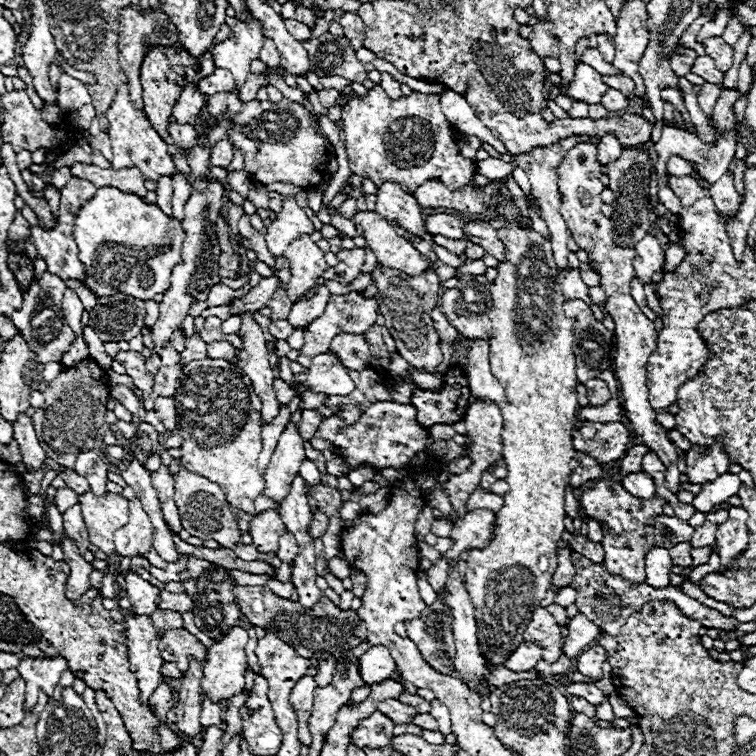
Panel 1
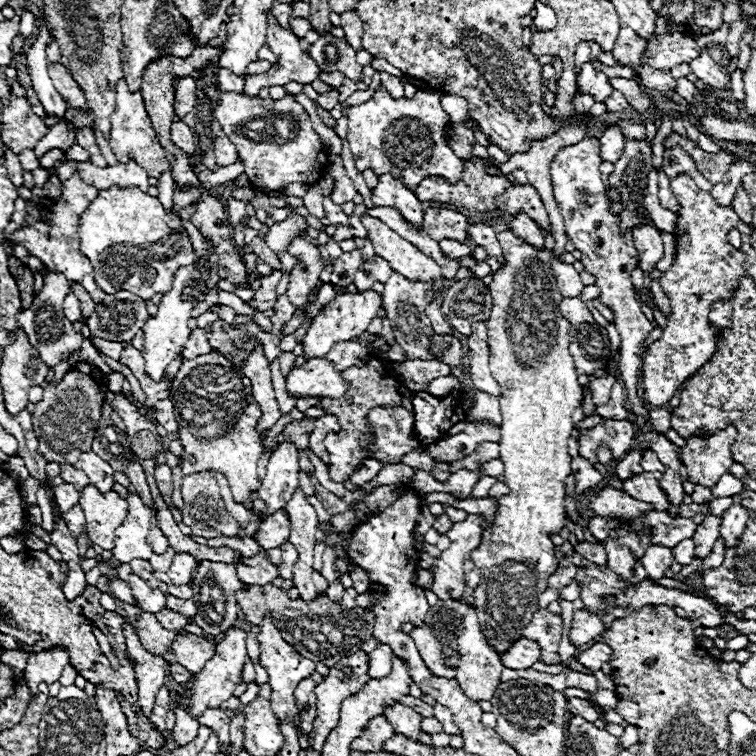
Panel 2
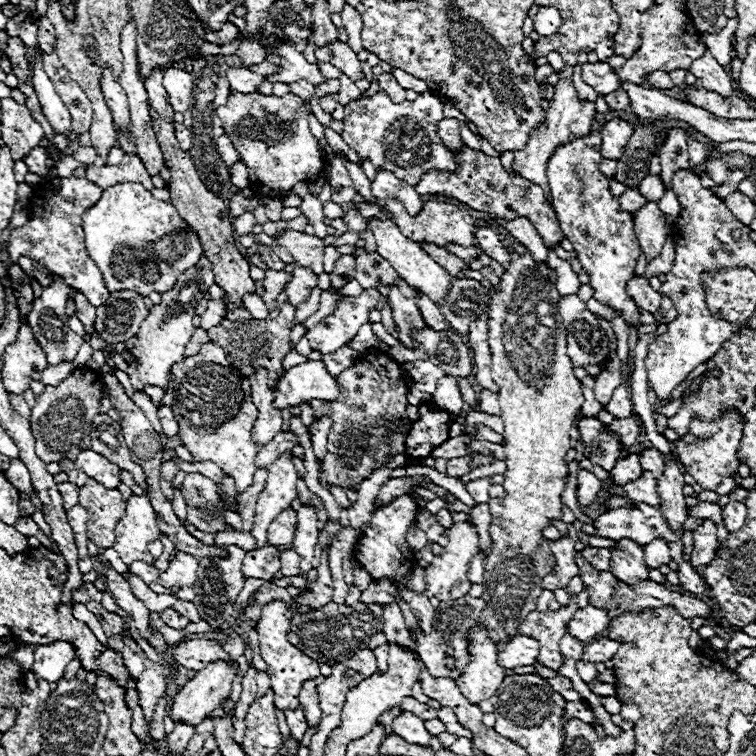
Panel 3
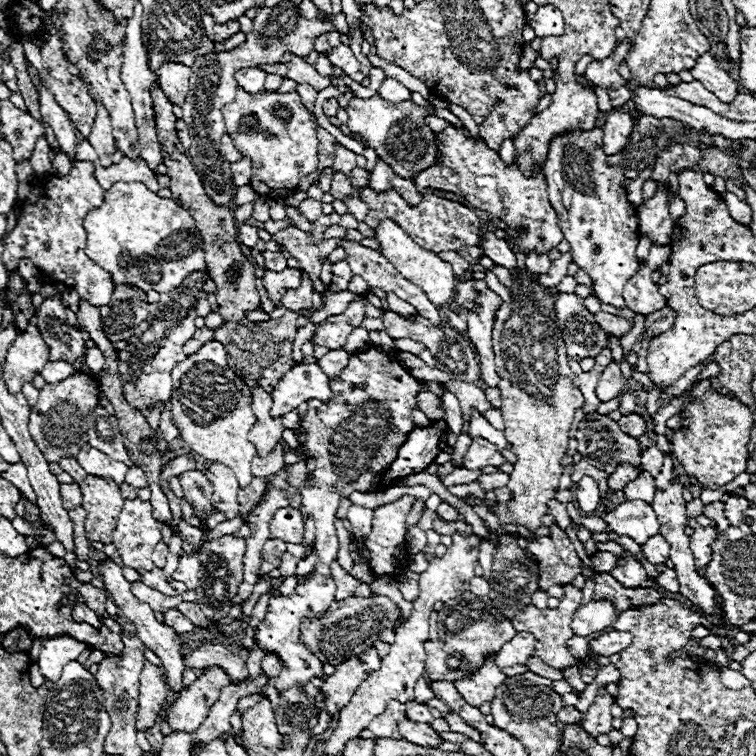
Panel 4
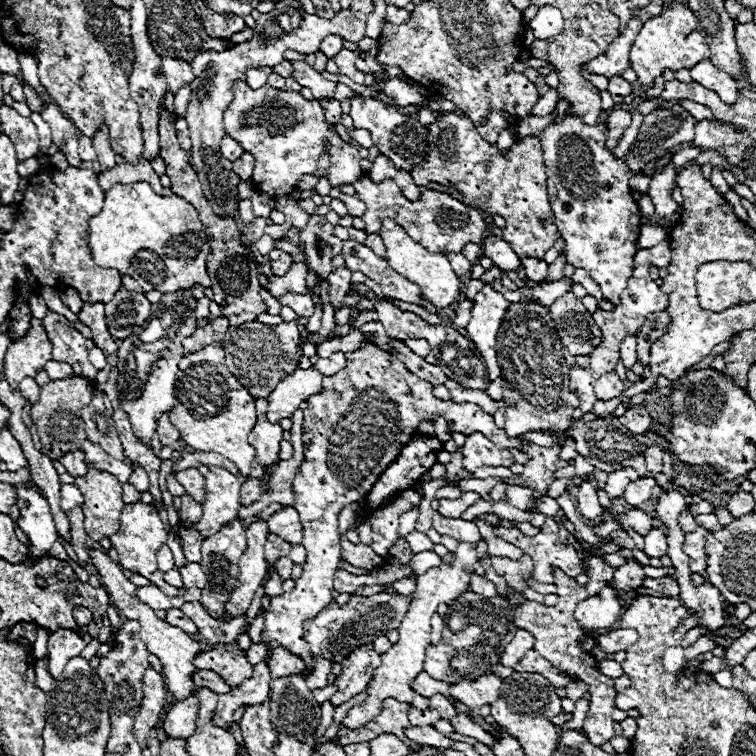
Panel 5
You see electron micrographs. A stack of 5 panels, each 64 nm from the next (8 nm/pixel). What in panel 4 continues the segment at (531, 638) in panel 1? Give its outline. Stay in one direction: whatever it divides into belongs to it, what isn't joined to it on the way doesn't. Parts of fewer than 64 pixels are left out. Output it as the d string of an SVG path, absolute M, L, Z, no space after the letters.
M564 584L562 590L566 590L566 592L564 592L564 598L560 600L560 606L558 606L558 608L534 610L534 608L524 606L522 610L518 610L518 612L514 614L516 618L512 620L512 624L514 624L516 630L528 630L528 632L534 634L534 638L538 640L538 644L536 644L536 654L538 654L548 666L558 668L558 670L564 670L564 668L568 668L568 666L580 666L580 660L572 656L572 652L568 650L566 642L574 636L574 630L570 628L570 624L572 624L572 614L574 614L574 612L578 610L578 606L582 604L582 590L576 588L576 586L572 586L572 584Z

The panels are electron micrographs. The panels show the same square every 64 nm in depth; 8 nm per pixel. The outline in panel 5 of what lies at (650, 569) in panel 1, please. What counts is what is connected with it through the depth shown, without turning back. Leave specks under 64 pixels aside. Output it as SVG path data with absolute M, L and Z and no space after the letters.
M654 526L654 528L644 536L644 542L646 542L644 552L646 552L648 556L660 558L662 554L666 554L666 550L668 550L668 538L666 538L664 532L666 532L666 530L664 530L662 526Z

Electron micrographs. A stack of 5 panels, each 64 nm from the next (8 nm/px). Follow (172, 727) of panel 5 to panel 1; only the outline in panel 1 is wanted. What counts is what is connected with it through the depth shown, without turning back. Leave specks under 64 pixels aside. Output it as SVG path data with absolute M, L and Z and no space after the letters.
M234 626L232 630L226 632L226 636L220 642L210 646L208 660L204 662L204 668L202 668L204 676L200 680L200 702L204 702L204 698L210 698L212 702L226 700L226 698L232 698L244 690L244 670L248 666L246 664L246 650L244 650L246 642L248 642L246 630Z

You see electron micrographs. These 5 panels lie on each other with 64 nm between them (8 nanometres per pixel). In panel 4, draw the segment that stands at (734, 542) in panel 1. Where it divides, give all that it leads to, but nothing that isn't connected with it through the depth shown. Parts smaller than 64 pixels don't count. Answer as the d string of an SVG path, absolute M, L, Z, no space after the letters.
M730 496L726 500L726 508L724 508L724 514L730 520L730 524L740 524L740 520L744 518L744 510L748 510L750 504L752 502L744 496Z

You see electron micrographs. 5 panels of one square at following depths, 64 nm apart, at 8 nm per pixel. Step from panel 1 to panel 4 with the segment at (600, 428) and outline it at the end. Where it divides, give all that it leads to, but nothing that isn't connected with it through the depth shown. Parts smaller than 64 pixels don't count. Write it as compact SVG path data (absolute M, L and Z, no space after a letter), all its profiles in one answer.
M632 412L632 414L622 416L618 422L620 422L620 426L624 426L624 430L628 430L628 434L632 434L634 438L646 434L646 430L648 430L648 420L646 420L646 416L642 416L642 414L638 414L638 412Z

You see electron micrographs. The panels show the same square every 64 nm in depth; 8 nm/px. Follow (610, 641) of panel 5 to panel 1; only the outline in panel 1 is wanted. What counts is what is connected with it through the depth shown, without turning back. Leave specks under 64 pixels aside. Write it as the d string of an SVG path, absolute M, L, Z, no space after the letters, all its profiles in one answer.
M596 644L578 656L576 670L582 672L584 676L590 676L592 680L598 680L602 676L602 664L606 662L606 658L608 658L606 650Z

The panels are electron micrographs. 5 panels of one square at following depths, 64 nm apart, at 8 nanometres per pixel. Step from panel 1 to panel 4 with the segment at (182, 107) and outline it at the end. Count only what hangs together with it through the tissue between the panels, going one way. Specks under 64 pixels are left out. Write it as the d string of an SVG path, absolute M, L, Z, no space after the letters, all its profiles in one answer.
M164 62L156 70L156 74L158 74L158 80L160 80L160 88L164 90L168 100L172 104L184 104L192 70L184 64L178 64L178 62Z

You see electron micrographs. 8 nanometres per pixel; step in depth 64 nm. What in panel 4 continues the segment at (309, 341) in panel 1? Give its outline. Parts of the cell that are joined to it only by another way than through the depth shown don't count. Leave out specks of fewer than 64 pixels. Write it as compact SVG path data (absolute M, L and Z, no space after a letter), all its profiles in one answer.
M354 300L346 308L346 312L338 316L330 316L326 322L322 322L312 338L312 344L328 346L332 350L342 348L346 338L352 334L352 330L358 328L360 322L364 320L364 304L366 300Z

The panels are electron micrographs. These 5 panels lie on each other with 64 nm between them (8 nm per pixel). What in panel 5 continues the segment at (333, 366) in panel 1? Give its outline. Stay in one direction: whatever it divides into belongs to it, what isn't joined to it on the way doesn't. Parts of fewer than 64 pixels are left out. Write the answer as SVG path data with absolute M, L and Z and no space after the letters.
M298 368L294 374L284 378L276 386L276 390L268 396L268 422L280 422L282 418L290 418L292 412L298 408L300 402L304 402L310 394L320 392L322 388L322 374L318 374L314 368L302 370Z

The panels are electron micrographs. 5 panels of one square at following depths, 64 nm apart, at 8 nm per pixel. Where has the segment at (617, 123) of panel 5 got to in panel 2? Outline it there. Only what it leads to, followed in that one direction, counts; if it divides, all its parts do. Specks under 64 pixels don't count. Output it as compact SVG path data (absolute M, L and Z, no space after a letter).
M608 126L600 136L600 158L616 162L624 152L624 134L618 126Z

